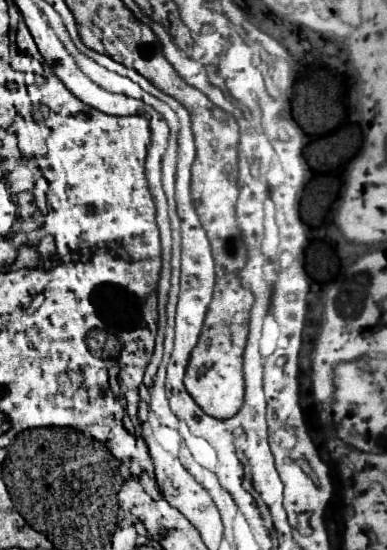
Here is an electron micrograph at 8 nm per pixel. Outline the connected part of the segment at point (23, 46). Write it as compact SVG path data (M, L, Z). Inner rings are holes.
M23 20L19 22L16 32L16 43L20 51L27 53L34 59L43 61L41 54L39 53L37 46Z

